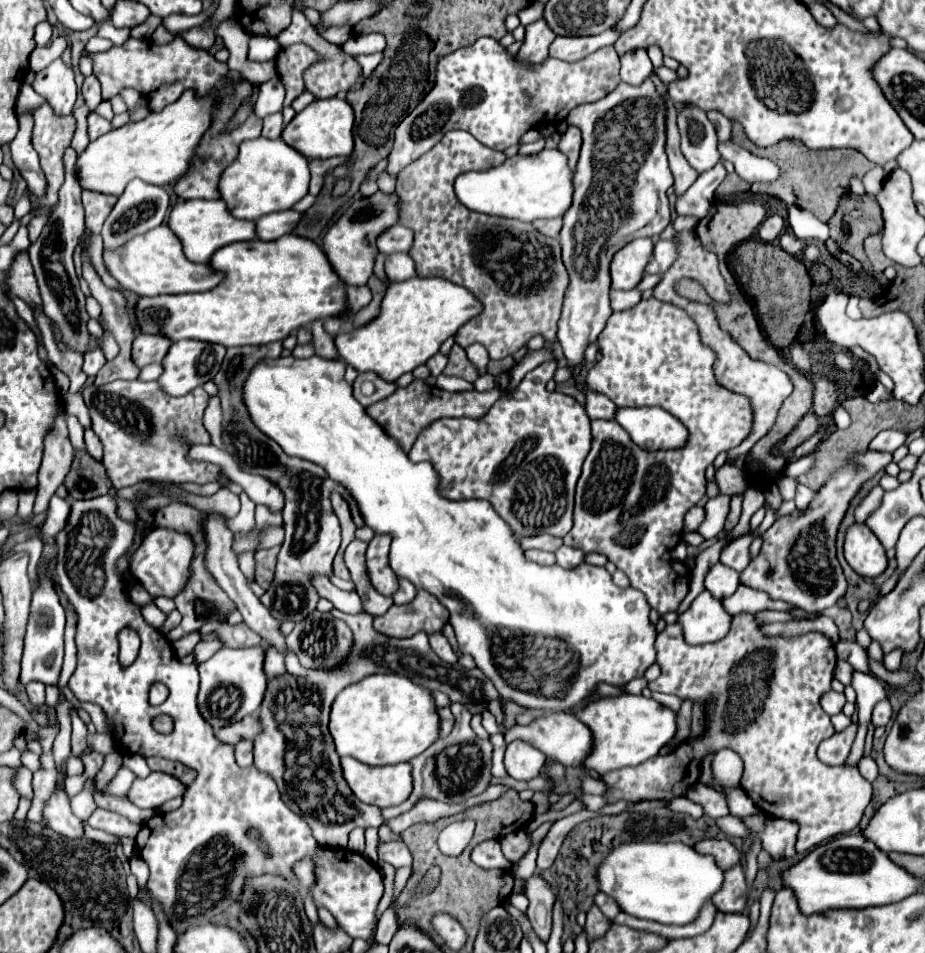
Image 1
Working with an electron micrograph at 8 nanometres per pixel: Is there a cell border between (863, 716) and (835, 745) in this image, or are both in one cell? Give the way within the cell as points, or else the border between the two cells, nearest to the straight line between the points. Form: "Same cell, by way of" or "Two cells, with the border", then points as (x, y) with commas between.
Two cells, with the border (845, 765), (845, 761), (848, 759), (848, 756), (850, 755), (852, 744), (854, 743), (856, 737), (857, 723)

